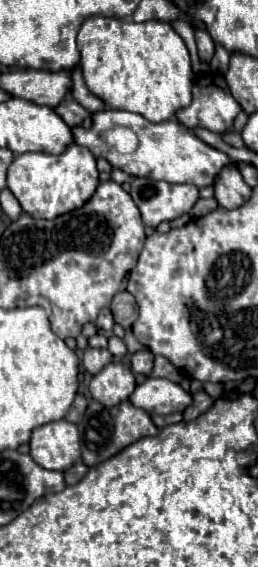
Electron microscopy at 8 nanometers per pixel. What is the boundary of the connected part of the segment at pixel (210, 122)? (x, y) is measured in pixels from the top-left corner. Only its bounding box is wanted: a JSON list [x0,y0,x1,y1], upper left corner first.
[177,73,241,133]

